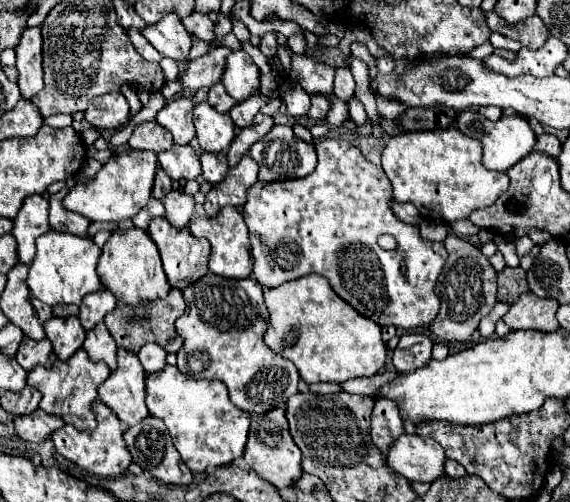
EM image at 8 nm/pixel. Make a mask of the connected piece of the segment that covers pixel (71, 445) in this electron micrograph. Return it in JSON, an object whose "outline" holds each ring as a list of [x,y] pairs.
{"outline":[[[99,400],[93,402],[93,412],[97,416],[97,428],[95,430],[79,432],[67,424],[67,426],[55,430],[51,434],[51,440],[57,448],[57,452],[61,456],[65,456],[67,460],[75,462],[79,468],[85,468],[85,470],[95,472],[97,476],[105,476],[105,478],[121,476],[127,470],[127,466],[131,464],[131,456],[129,456],[129,452],[125,448],[125,440],[123,440],[123,426],[121,426],[119,418],[115,416],[115,412],[109,410],[109,406],[105,406]]]}

